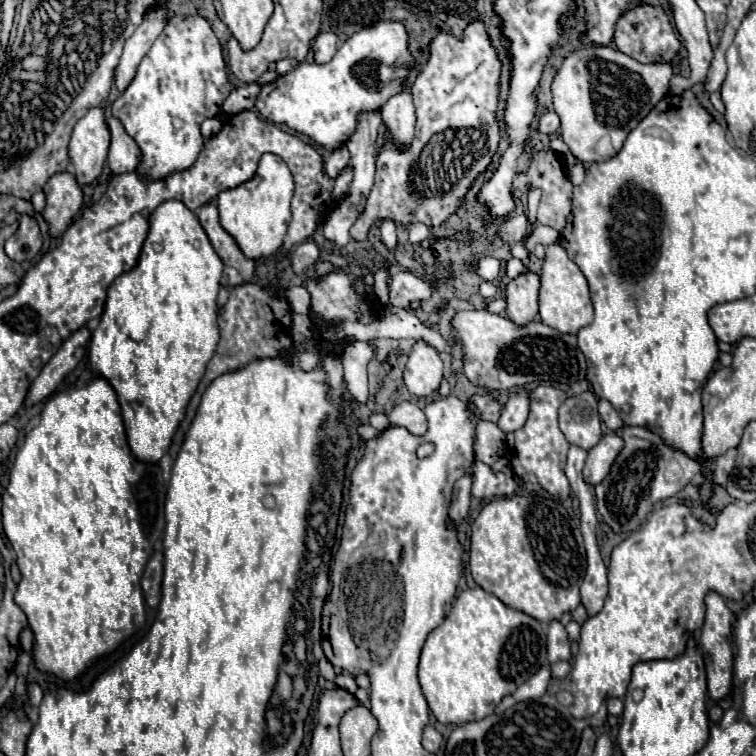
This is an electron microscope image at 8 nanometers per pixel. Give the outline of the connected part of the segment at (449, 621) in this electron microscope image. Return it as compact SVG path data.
M483 588L463 590L441 626L437 626L421 652L419 682L429 702L431 712L441 724L465 724L483 720L493 714L495 706L509 694L513 694L523 682L527 682L541 666L547 664L547 638L543 626L525 612L505 606L497 596Z

